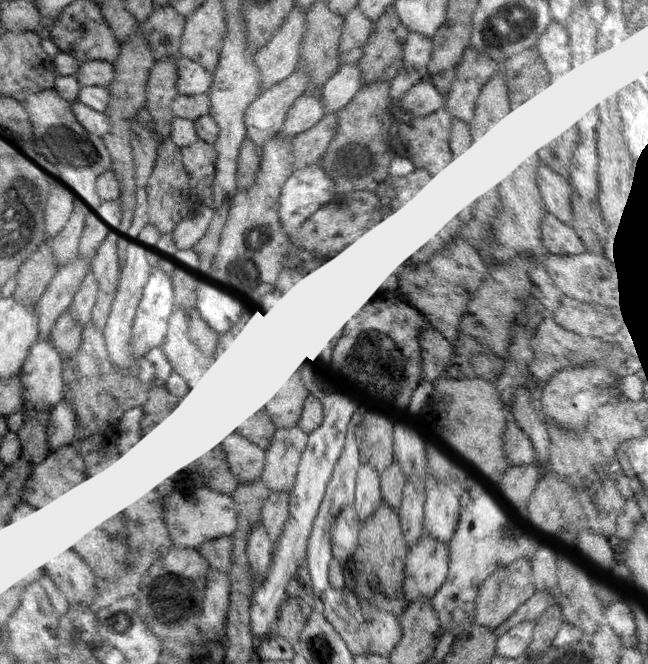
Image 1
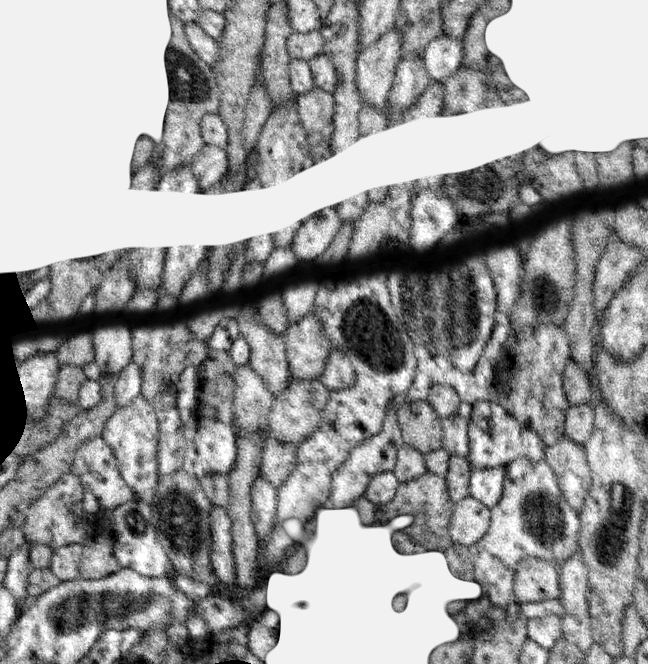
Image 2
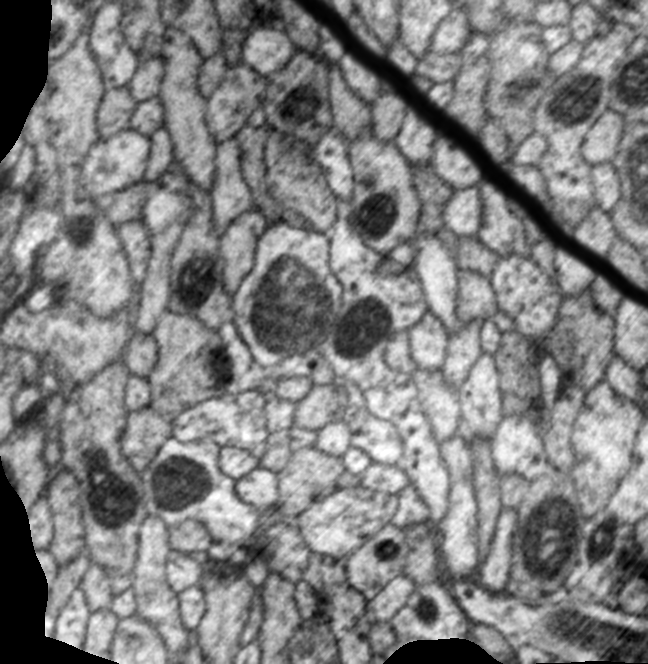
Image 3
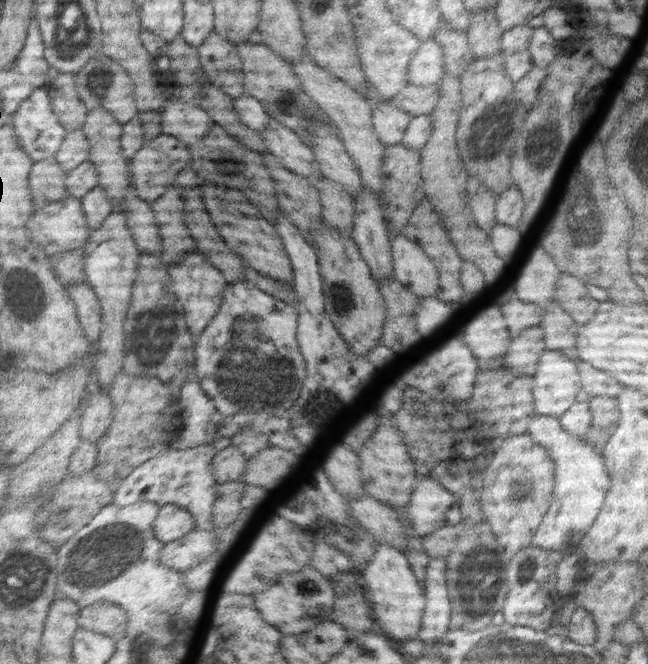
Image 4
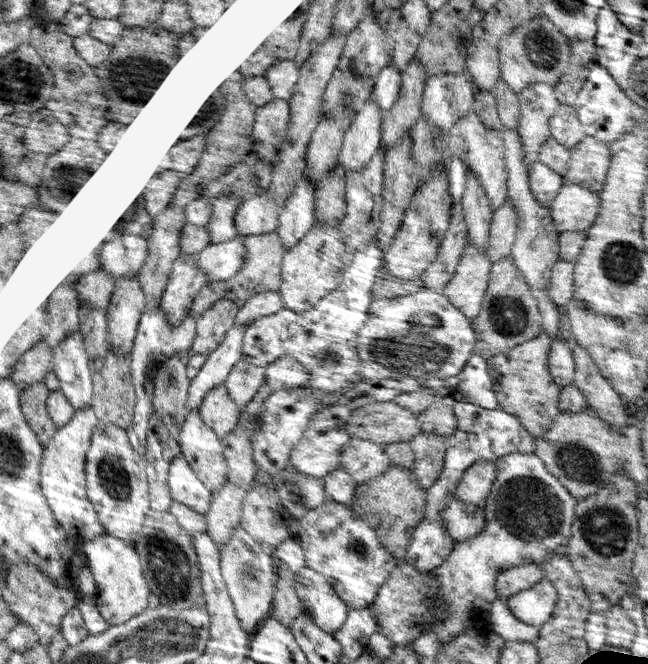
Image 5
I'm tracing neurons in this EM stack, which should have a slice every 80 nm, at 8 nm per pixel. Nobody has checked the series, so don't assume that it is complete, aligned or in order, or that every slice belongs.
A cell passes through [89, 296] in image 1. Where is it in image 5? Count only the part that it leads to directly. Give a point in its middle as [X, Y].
[96, 288]

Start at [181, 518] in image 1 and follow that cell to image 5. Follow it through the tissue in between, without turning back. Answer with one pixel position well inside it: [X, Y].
[184, 486]

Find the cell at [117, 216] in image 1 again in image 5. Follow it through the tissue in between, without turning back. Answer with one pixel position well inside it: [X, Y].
[158, 189]

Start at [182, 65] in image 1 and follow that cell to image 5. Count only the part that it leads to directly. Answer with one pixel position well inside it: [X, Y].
[206, 8]

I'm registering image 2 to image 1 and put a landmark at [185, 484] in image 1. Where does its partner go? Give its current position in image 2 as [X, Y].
[200, 409]

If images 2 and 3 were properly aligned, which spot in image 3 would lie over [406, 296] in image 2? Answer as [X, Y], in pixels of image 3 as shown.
[321, 302]

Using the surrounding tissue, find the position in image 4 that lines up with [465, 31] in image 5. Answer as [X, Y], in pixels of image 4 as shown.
[168, 69]

